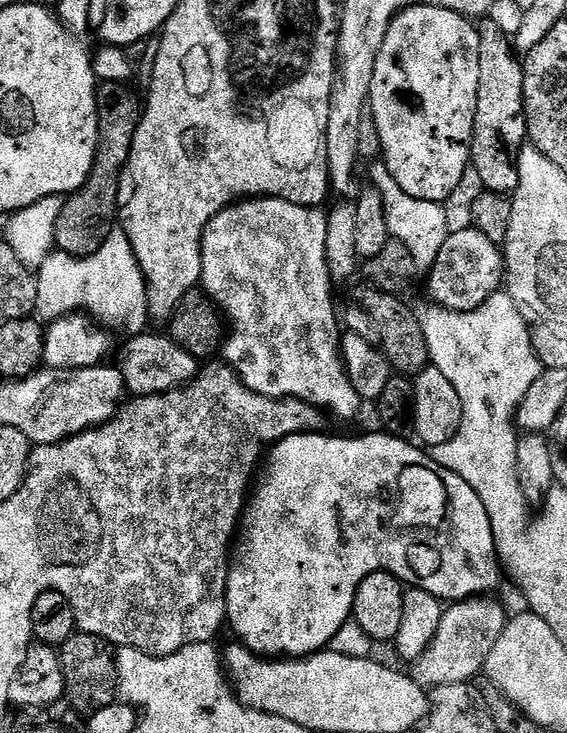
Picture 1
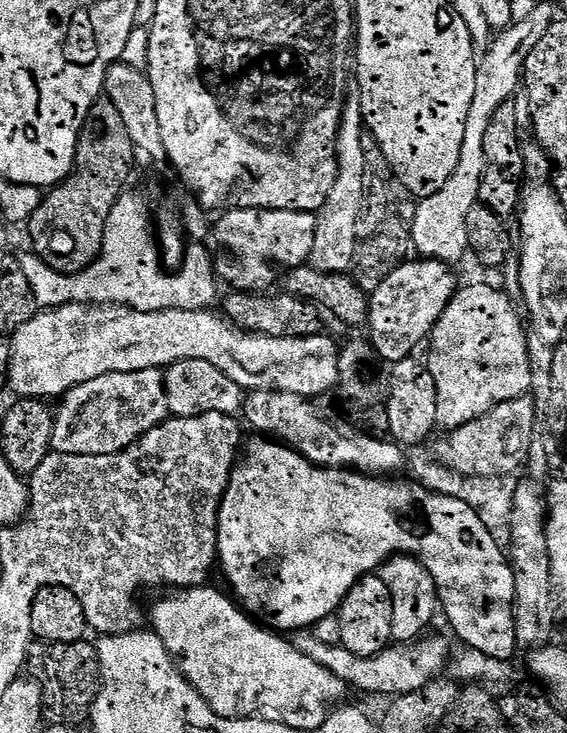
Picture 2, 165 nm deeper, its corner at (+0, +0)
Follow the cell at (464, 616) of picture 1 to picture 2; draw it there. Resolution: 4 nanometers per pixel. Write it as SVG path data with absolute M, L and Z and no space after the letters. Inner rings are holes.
M301 630L291 633L290 639L298 650L302 650L302 654L314 658L314 662L318 662L319 665L326 666L346 686L351 689L358 688L362 692L373 692L376 696L388 696L387 698L422 691L428 683L437 679L447 669L450 659L448 644L440 636L429 635L409 644L400 642L385 648L376 656L355 656L350 654L350 650L346 650L343 644L327 644L326 641L311 636L312 634L311 631Z

